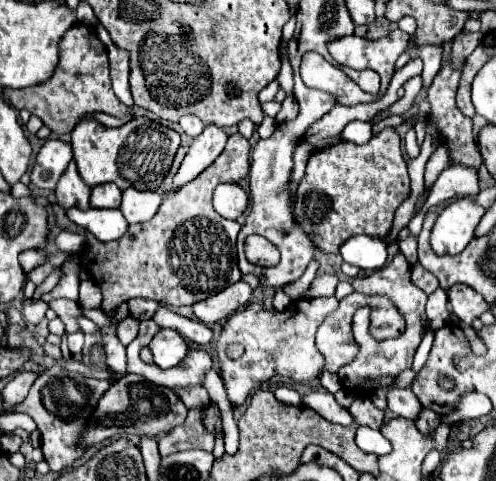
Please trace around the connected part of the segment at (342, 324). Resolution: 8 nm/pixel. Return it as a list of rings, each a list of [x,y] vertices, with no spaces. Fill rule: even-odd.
[[[354,292],[354,294],[346,296],[344,300],[340,300],[340,308],[334,314],[330,314],[324,320],[324,324],[318,328],[316,346],[322,352],[322,356],[326,358],[326,368],[324,370],[338,372],[344,364],[350,364],[356,358],[356,352],[360,352],[360,348],[356,348],[356,342],[354,342],[354,336],[352,336],[352,316],[362,306],[364,306],[364,296]]]

